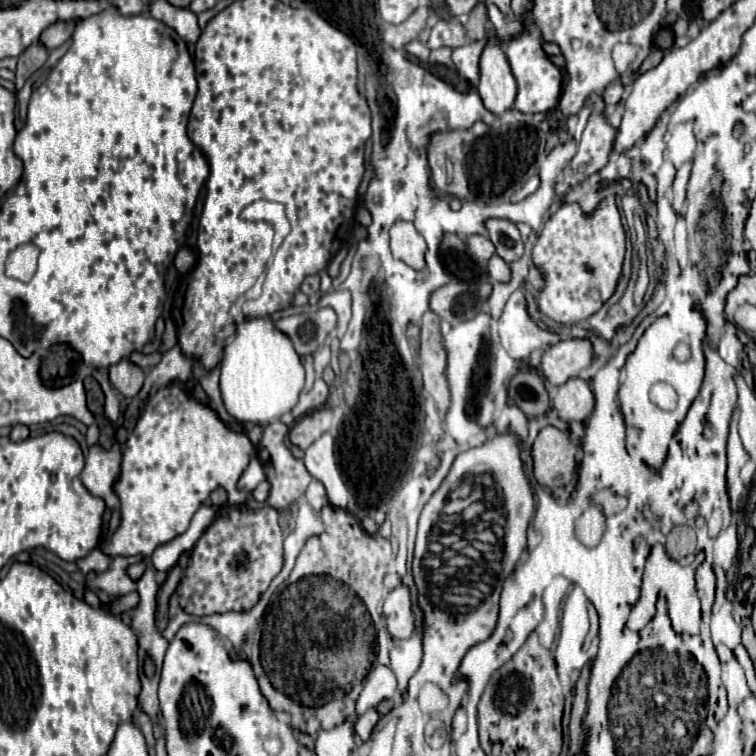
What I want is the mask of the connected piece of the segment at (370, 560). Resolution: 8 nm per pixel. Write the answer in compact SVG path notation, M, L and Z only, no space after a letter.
M329 504L329 506L321 508L319 516L325 524L325 530L319 536L313 536L305 542L303 550L297 556L289 582L297 582L299 578L309 576L309 574L329 574L329 576L341 580L343 584L351 586L359 594L359 598L365 602L373 620L379 620L381 618L381 600L383 600L383 594L379 594L379 590L383 588L383 576L387 574L387 566L393 560L393 550L391 550L389 540L385 540L377 534L367 534L363 530L361 522L343 508L333 508Z

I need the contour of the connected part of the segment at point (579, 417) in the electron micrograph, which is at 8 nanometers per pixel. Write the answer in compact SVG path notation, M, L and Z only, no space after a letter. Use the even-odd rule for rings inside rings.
M581 378L567 380L563 386L559 386L553 398L553 408L565 422L585 422L593 412L593 404L593 392Z

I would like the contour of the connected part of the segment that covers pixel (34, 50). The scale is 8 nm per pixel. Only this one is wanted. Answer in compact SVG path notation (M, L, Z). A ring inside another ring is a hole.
M39 42L31 44L31 46L19 56L19 64L17 64L17 70L15 70L15 74L17 74L17 78L15 78L15 90L17 90L17 92L23 88L25 80L27 80L35 70L39 70L39 68L45 64L45 60L47 60L47 50L45 50Z

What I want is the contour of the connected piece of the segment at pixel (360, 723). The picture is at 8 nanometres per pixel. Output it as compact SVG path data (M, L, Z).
M369 710L365 716L361 716L361 718L355 722L355 732L359 734L361 740L366 742L371 738L371 730L374 730L377 720L379 720L378 711Z

